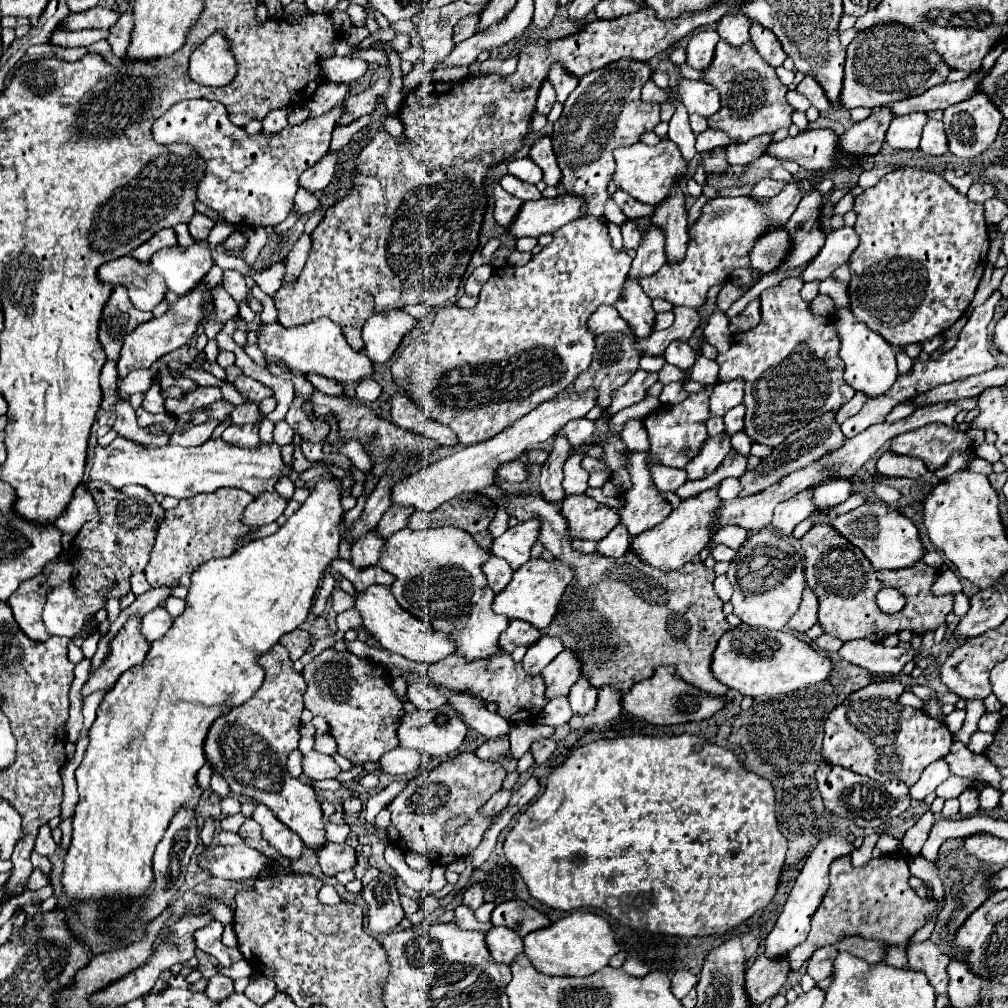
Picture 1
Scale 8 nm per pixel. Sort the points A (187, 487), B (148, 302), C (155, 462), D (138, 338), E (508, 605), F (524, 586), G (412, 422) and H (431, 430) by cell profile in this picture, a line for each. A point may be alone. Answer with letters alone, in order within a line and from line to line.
A C
B
D
E F
G H

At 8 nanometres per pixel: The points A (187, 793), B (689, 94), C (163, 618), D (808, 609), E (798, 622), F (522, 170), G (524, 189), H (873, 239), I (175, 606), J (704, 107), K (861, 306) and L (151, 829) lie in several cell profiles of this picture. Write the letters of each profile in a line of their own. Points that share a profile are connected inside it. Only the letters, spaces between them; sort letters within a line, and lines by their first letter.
A L
B J
C
D E
F
G
H K
I

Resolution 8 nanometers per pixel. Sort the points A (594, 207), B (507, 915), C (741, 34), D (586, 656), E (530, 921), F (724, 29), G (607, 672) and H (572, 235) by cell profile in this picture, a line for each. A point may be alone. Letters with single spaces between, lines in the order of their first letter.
A
B E
C F
D G
H

